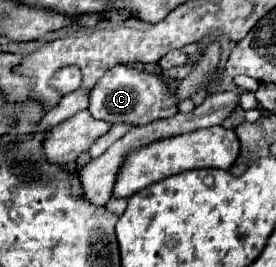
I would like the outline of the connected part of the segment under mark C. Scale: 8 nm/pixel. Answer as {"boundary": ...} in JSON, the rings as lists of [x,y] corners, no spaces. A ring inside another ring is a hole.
{"boundary":[[[120,63],[104,73],[104,77],[94,85],[90,93],[88,111],[92,117],[106,121],[110,125],[130,123],[130,125],[146,125],[162,117],[172,117],[178,113],[180,99],[172,93],[168,81],[160,79],[156,73],[144,73],[134,65]]]}

